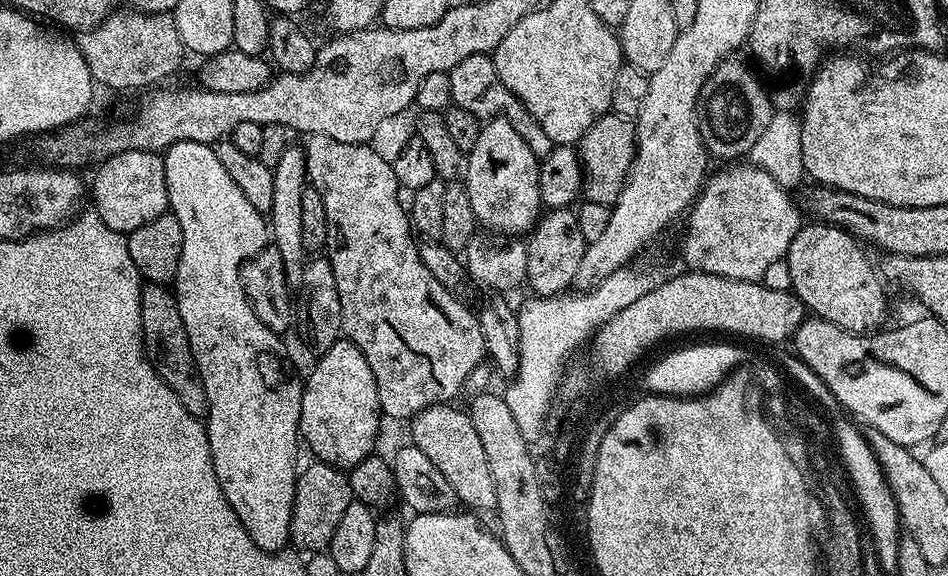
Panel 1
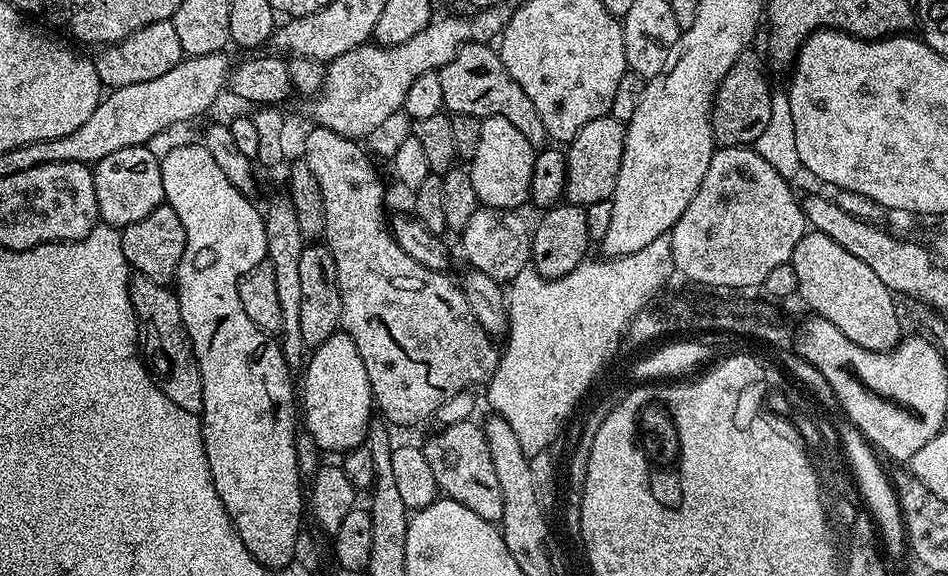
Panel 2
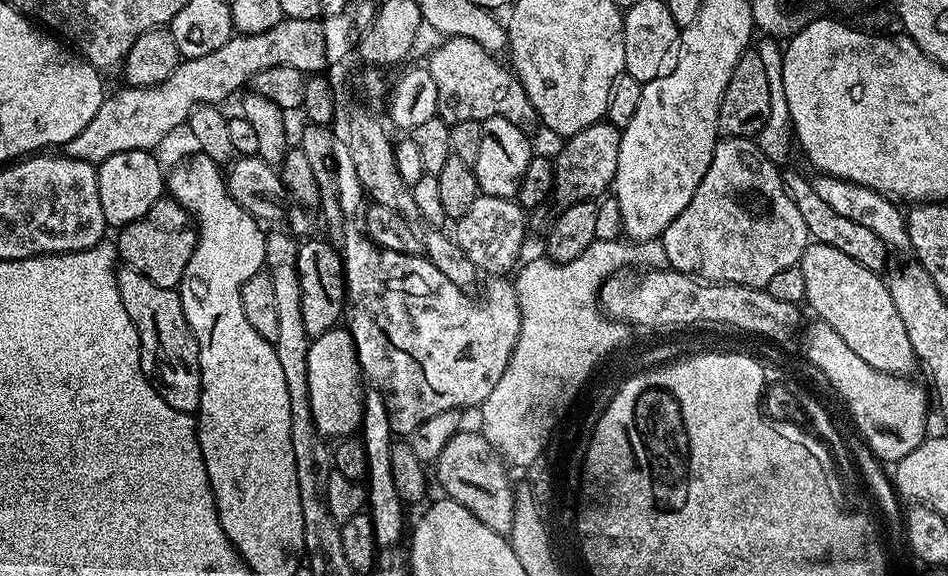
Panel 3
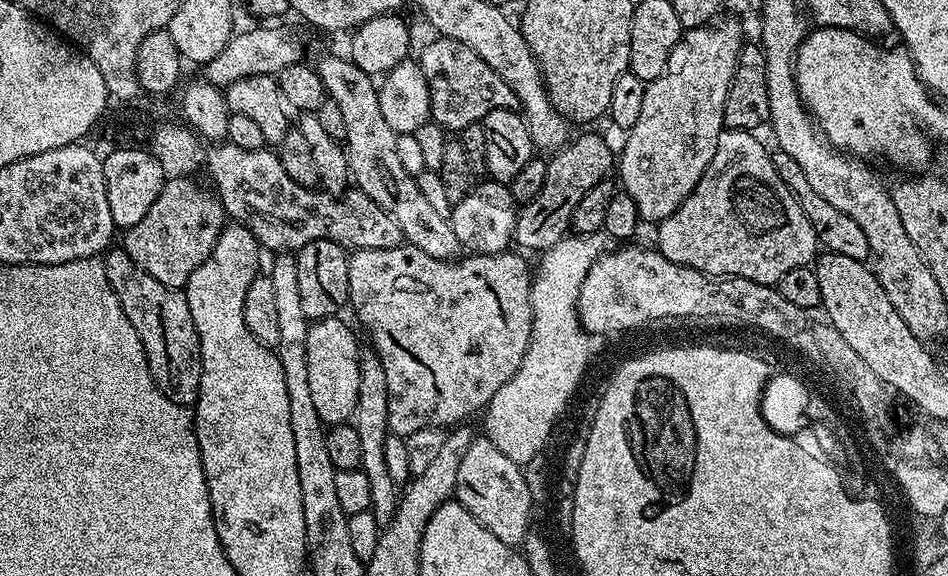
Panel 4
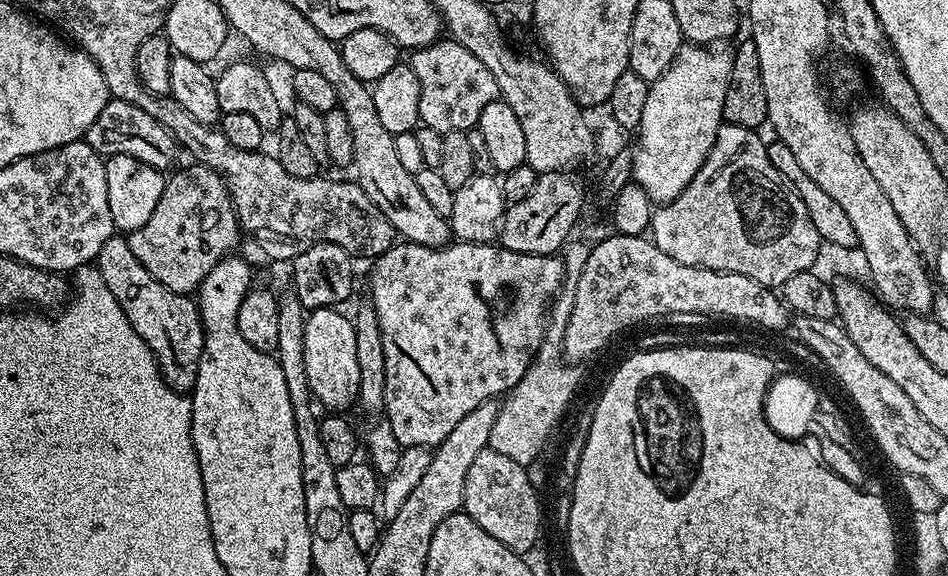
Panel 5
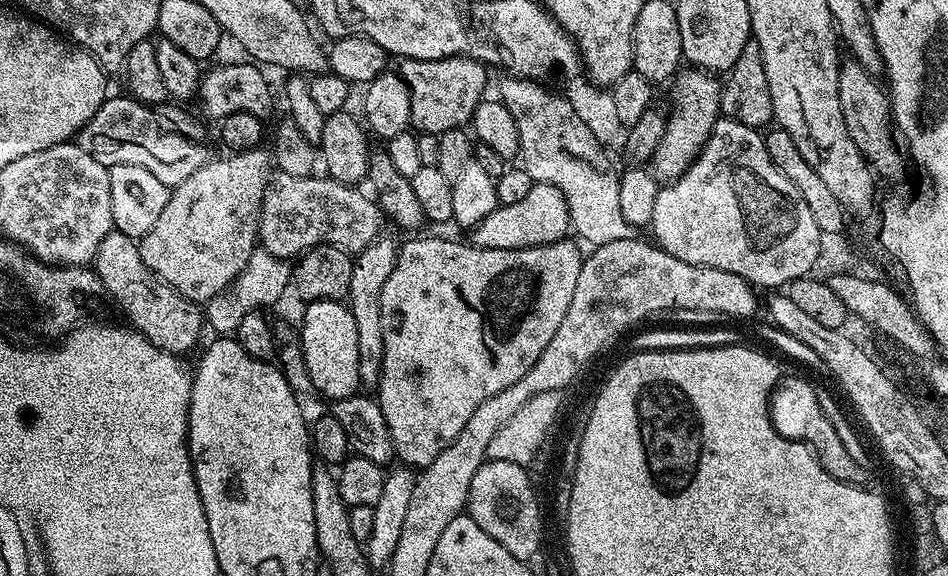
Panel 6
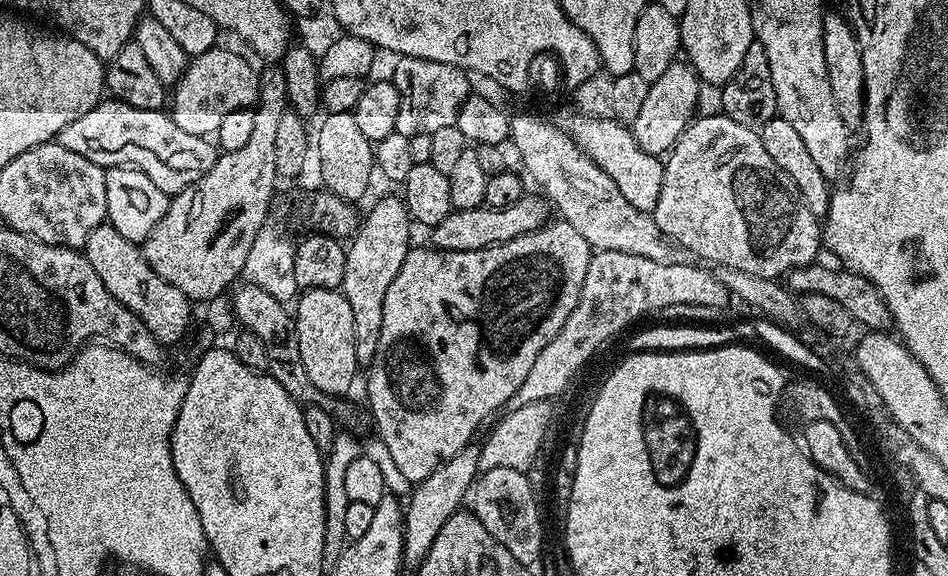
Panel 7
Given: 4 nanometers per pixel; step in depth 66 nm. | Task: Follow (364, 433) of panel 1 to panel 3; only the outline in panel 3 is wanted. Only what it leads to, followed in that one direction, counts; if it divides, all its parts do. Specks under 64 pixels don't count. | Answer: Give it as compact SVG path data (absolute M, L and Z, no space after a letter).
M337 326L315 337L308 346L308 377L310 378L310 406L314 422L326 438L343 438L359 429L364 413L365 385L360 385L362 373L354 338L347 327Z

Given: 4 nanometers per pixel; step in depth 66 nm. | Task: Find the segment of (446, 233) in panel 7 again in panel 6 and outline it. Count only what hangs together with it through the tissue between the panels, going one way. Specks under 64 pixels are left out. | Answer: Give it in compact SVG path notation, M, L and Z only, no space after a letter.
M533 183L530 194L513 204L500 204L482 222L471 229L470 240L477 248L529 248L552 244L555 240L563 240L569 235L570 221L566 198L558 186Z

